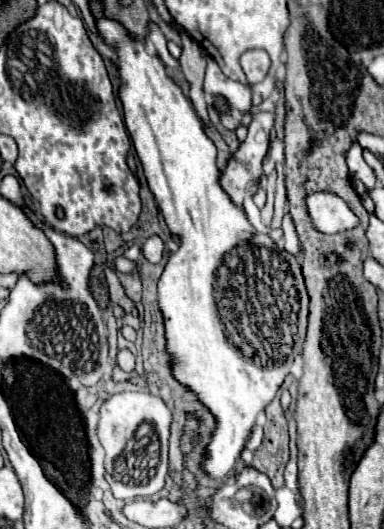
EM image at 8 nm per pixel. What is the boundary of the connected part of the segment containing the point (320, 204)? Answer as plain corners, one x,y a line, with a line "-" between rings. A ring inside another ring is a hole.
312,193
308,197
308,213
322,233
340,233
358,225
356,215
334,193

